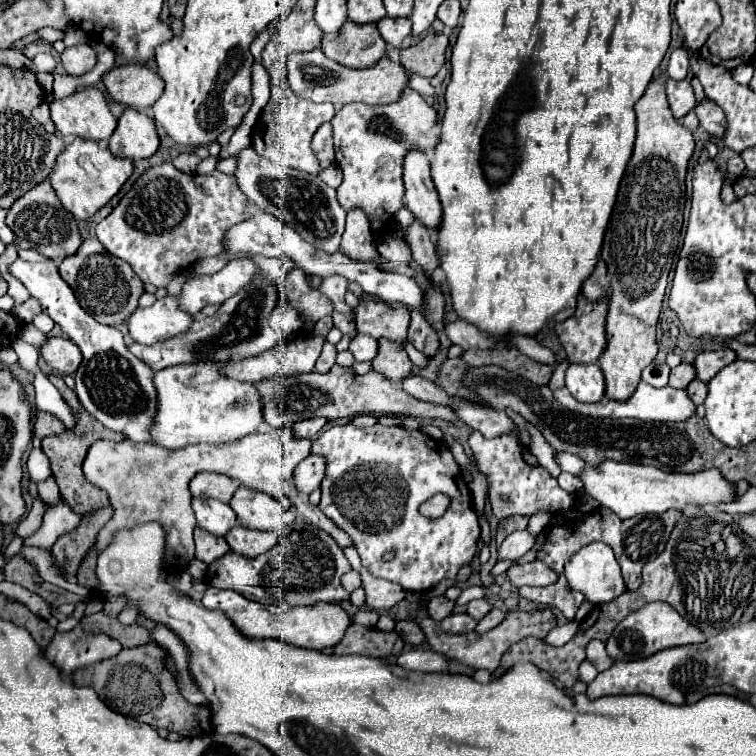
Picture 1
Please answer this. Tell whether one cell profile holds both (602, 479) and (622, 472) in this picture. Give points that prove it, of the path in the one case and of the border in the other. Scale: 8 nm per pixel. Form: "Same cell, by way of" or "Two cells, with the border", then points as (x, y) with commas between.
Same cell, by way of (612, 480)

